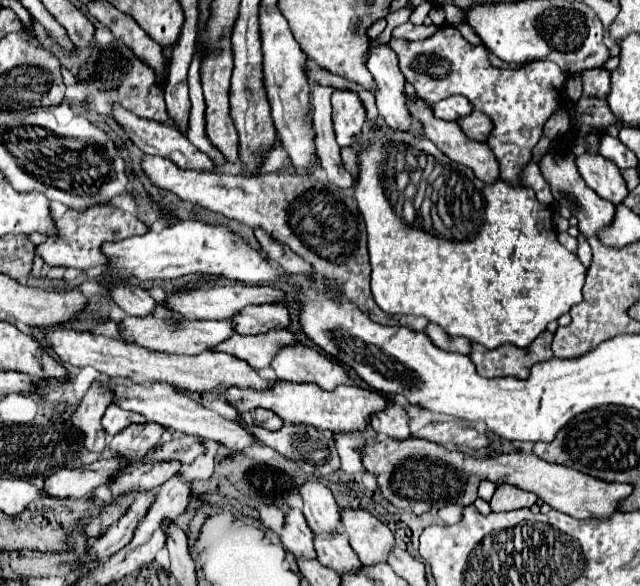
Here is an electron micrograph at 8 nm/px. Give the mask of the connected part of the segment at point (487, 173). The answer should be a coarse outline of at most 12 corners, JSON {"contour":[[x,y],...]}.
{"contour":[[410,98],[410,118],[450,160],[484,182],[498,178],[488,144],[472,142],[456,122],[436,120],[432,104]]}

